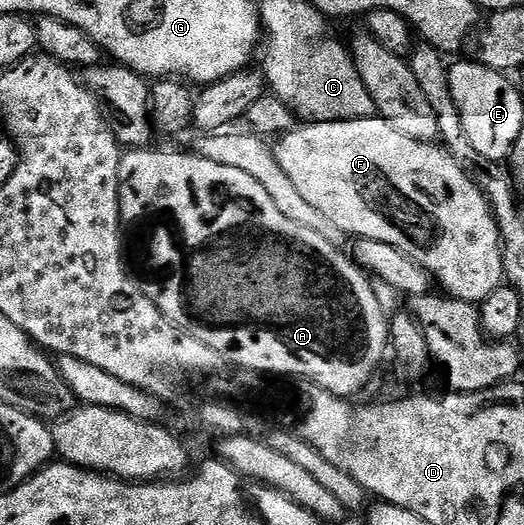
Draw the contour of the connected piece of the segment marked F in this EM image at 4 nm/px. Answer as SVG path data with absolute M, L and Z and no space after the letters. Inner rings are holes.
M372 117L339 120L335 123L301 125L280 136L278 143L281 144L276 144L275 154L283 173L287 173L287 177L291 177L291 185L295 185L295 189L299 189L303 201L307 201L307 205L315 205L315 209L319 209L319 213L323 213L323 217L327 217L333 222L334 228L346 227L357 239L374 239L383 241L387 245L395 245L395 249L407 253L407 257L411 257L423 269L427 269L433 276L436 286L450 299L462 299L468 303L480 305L505 283L501 233L495 213L489 204L489 198L482 193L481 186L473 180L473 176L465 171L465 167L454 157L453 152L440 142L407 137L407 133L399 133L399 129L395 129L395 125L391 125L385 119Z

